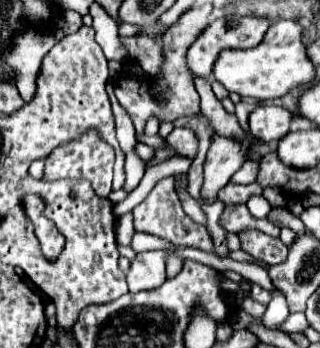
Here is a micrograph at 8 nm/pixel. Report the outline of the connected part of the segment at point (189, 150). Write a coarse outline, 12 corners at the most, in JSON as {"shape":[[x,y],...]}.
{"shape":[[175,128],[165,140],[179,156],[195,158],[197,136]]}

